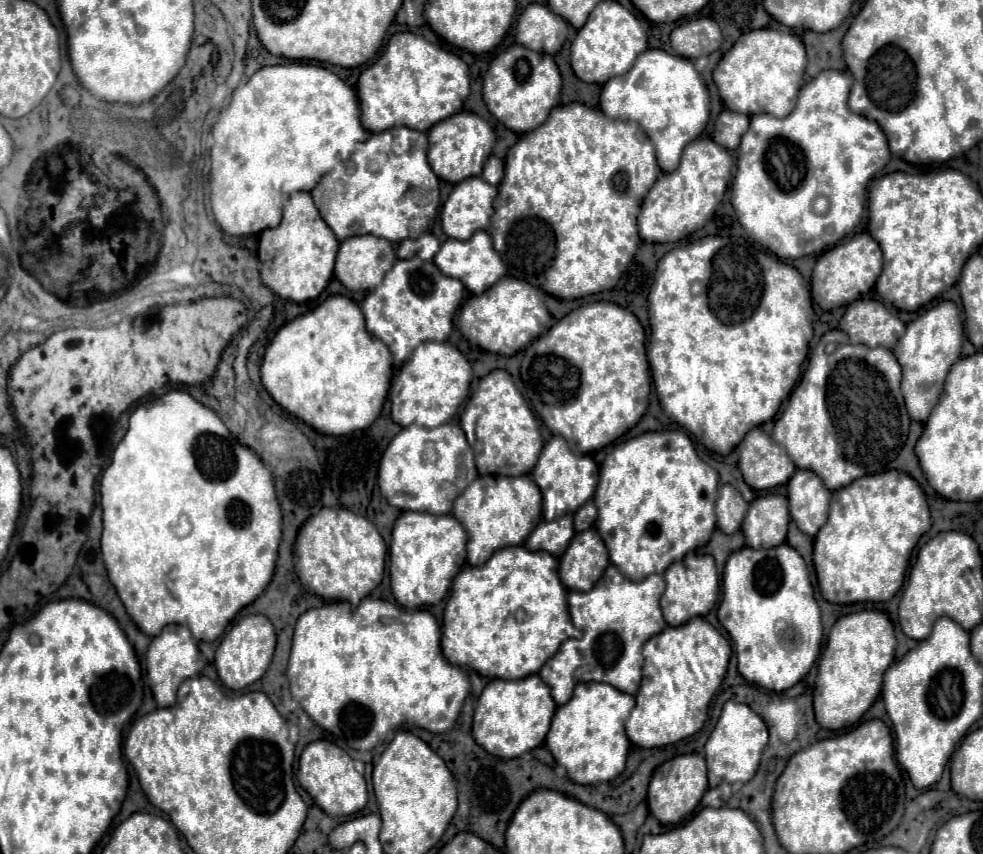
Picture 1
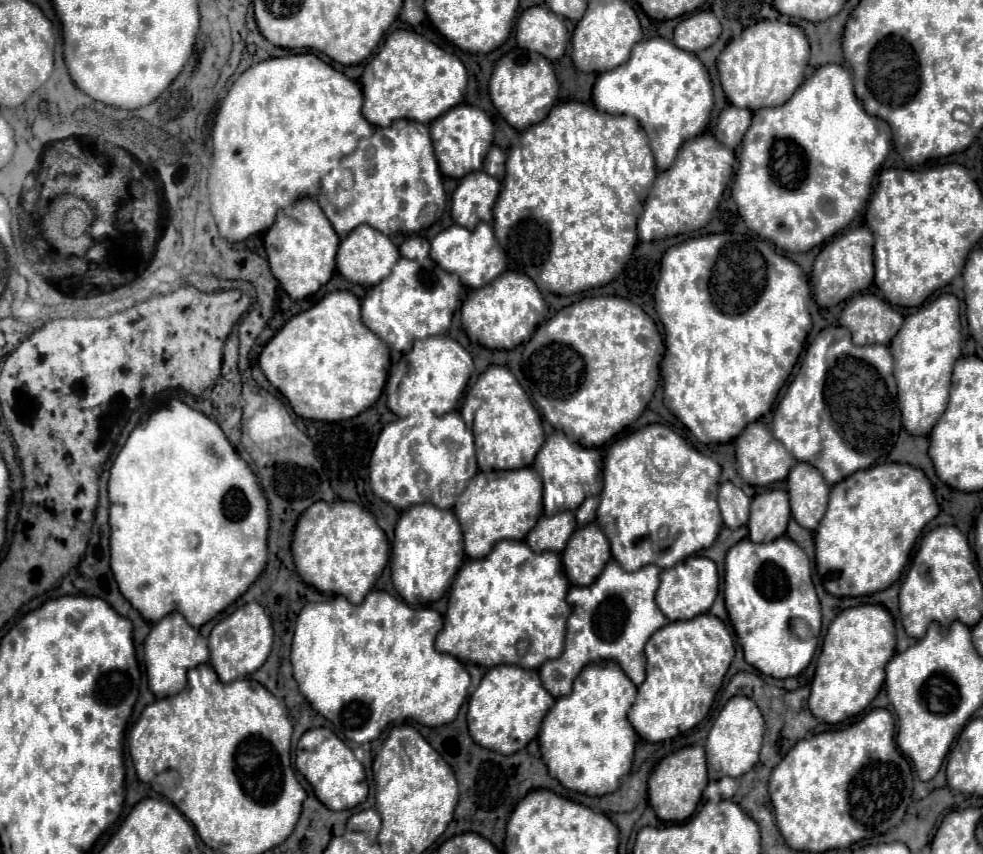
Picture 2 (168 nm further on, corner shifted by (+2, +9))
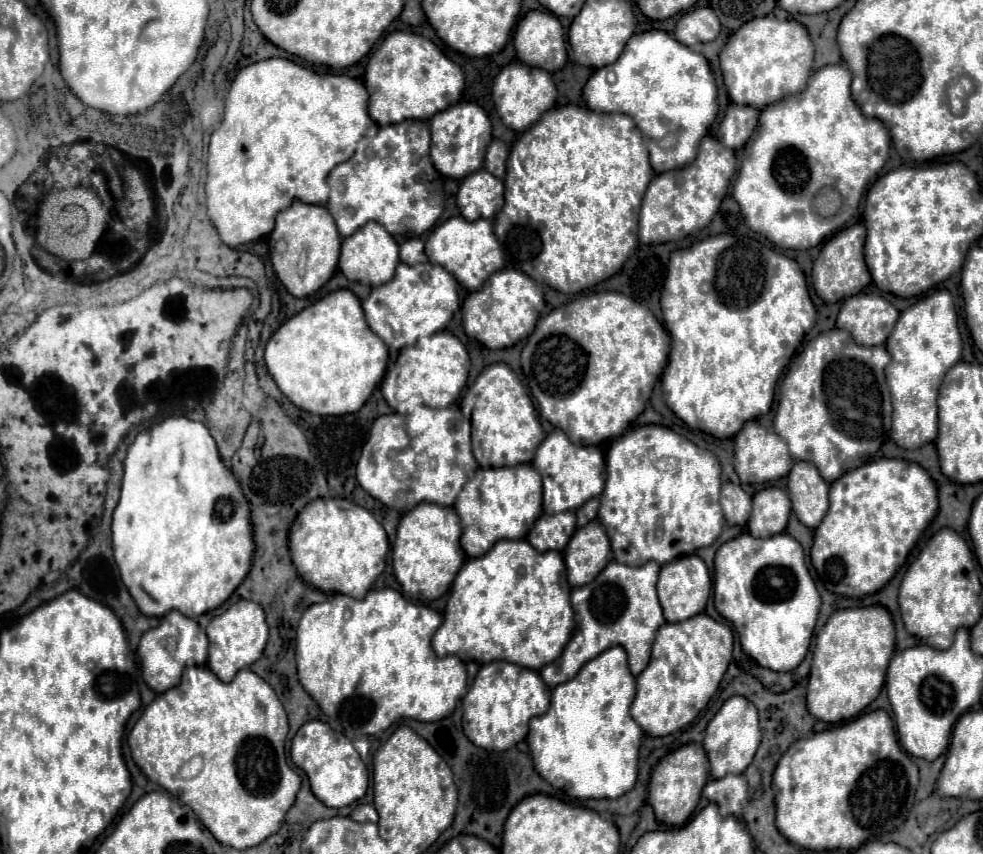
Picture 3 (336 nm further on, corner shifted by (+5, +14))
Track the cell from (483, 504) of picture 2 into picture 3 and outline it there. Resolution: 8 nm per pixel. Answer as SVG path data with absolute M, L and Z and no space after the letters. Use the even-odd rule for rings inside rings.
M523 463L515 467L477 469L477 473L461 489L455 511L463 525L461 547L469 557L483 557L493 543L501 539L525 539L531 525L543 513L541 509L541 481L533 465Z

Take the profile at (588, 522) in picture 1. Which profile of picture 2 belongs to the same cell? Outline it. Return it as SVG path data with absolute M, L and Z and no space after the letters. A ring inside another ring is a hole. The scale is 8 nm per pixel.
M598 496L586 498L586 502L576 510L576 520L578 520L579 527L584 527L586 524L594 522L594 518L596 518L596 508L598 508Z

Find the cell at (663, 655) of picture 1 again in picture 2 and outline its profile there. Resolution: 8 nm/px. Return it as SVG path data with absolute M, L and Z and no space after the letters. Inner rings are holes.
M712 614L662 626L646 642L646 680L628 712L634 730L648 742L662 742L694 728L708 714L732 658L732 636Z

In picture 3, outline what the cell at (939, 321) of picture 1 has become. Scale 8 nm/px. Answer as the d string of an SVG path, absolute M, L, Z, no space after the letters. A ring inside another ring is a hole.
M939 289L907 307L891 331L885 347L891 355L891 363L885 369L893 401L893 427L889 437L903 449L917 449L925 443L933 443L937 437L939 385L947 369L959 363L963 353L951 293L947 289Z

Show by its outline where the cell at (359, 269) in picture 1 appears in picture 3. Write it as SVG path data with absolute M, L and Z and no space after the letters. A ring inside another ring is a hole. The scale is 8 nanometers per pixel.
M369 221L357 233L343 239L341 257L339 257L339 271L349 281L359 281L359 283L371 285L371 287L383 285L383 283L391 281L397 265L399 265L399 245L397 245L397 241L383 229L383 225L379 225L375 221Z

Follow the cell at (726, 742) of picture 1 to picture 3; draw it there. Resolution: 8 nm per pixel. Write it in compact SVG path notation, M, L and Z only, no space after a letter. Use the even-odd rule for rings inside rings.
M741 695L729 697L725 705L717 711L717 715L709 721L702 742L709 759L710 776L713 779L721 779L731 773L743 773L753 761L759 743L761 743L761 729L757 707Z

